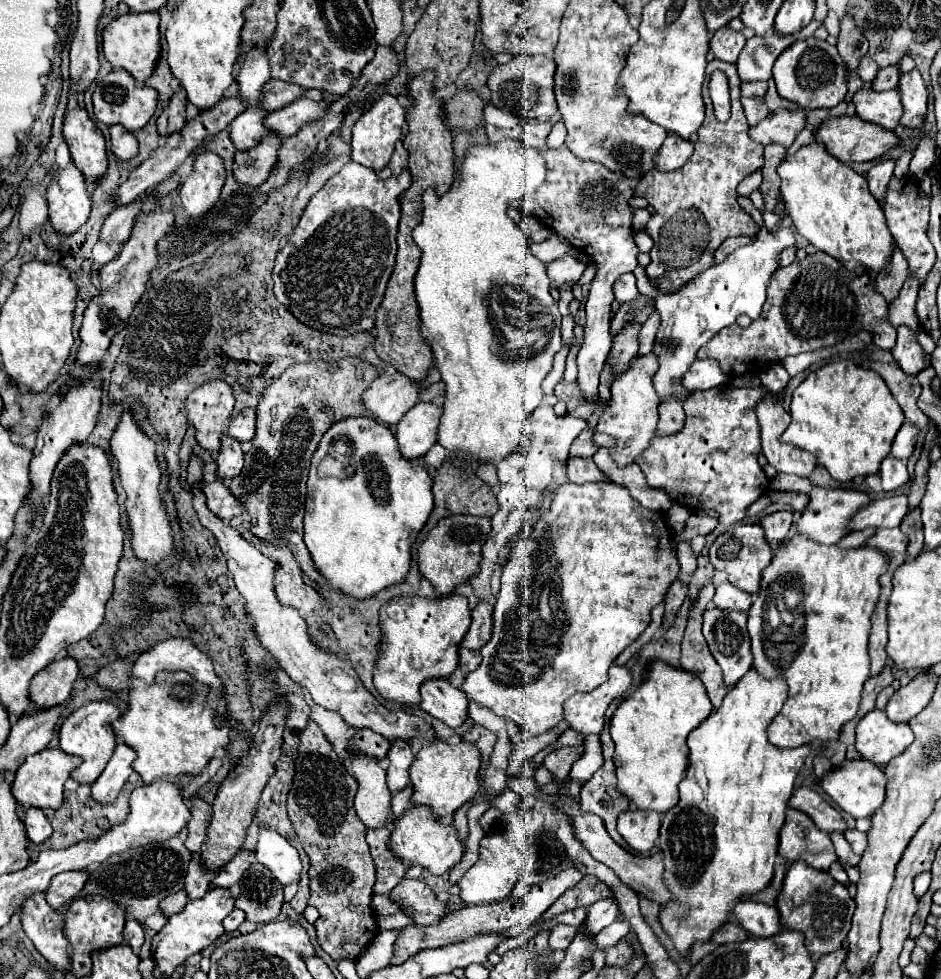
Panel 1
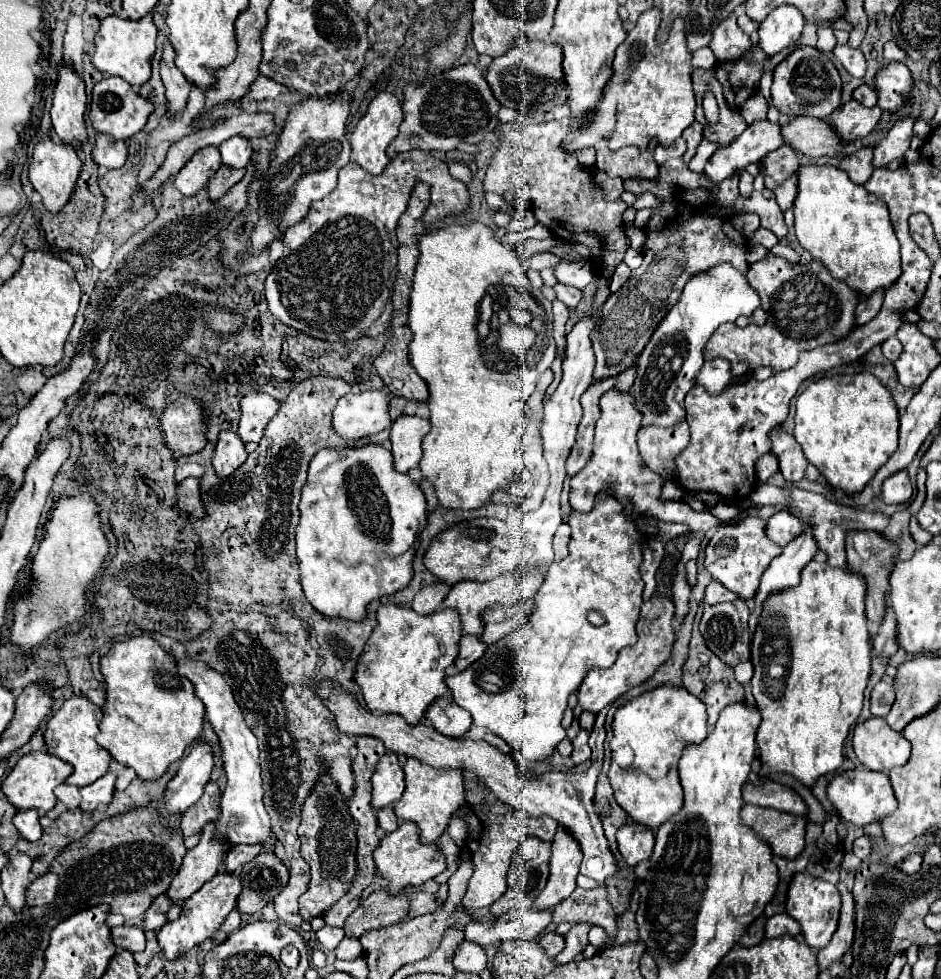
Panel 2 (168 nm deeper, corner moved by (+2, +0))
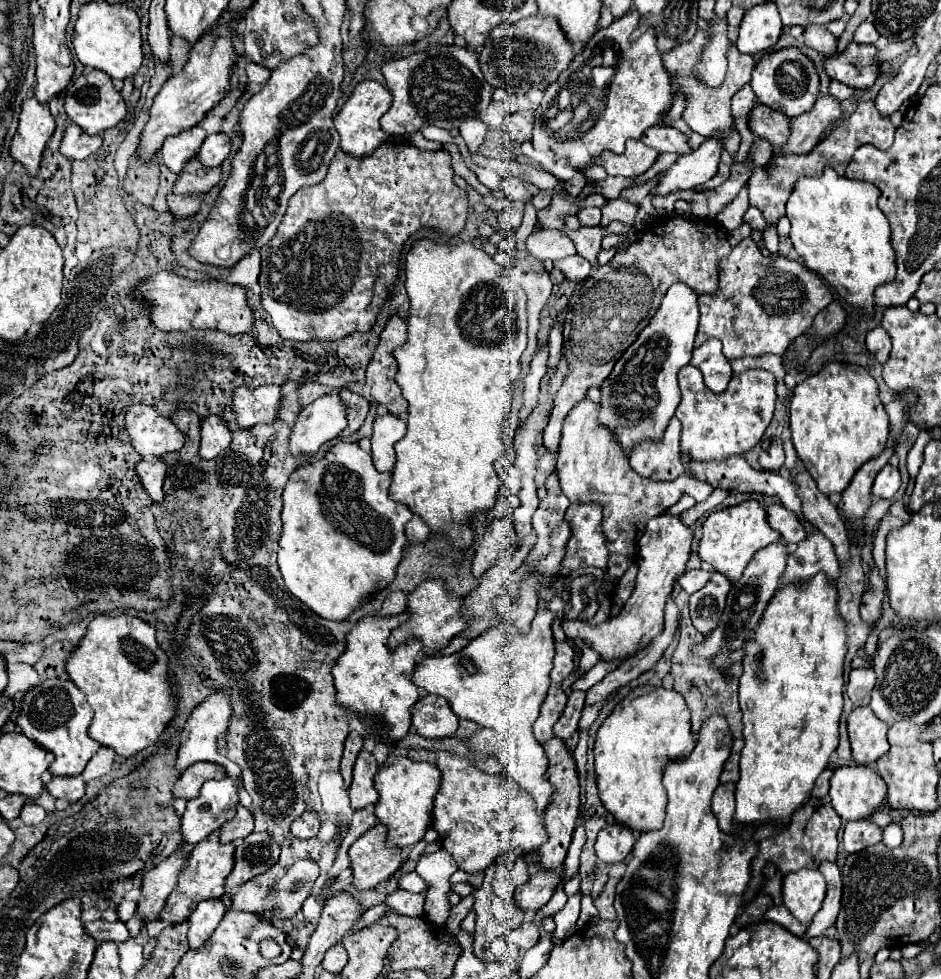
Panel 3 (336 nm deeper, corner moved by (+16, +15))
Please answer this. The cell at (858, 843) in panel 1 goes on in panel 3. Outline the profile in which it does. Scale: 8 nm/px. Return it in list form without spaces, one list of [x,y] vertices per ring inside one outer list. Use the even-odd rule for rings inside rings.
[[[866,818],[848,822],[844,828],[844,836],[842,836],[844,850],[848,854],[860,852],[860,850],[864,850],[880,840],[882,840],[882,828],[878,828],[874,822],[866,820]]]

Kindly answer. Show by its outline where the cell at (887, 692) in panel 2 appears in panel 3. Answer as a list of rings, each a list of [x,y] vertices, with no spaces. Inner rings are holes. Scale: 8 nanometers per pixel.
[[[860,668],[860,670],[852,670],[850,672],[850,680],[848,680],[848,696],[854,702],[854,706],[868,706],[870,704],[870,696],[876,684],[876,674],[872,668]]]

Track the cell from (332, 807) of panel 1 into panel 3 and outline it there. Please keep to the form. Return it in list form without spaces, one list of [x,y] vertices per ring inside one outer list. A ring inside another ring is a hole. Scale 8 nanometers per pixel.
[[[306,810],[302,816],[298,816],[292,826],[290,826],[290,832],[294,838],[298,840],[308,840],[308,838],[314,838],[318,836],[318,830],[320,830],[320,818],[316,814],[316,810]]]

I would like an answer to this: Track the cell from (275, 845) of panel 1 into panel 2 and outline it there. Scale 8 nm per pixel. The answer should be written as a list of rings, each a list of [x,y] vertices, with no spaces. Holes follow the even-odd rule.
[[[182,659],[178,661],[178,669],[184,677],[188,677],[194,683],[196,695],[206,707],[206,717],[212,723],[214,731],[220,737],[222,745],[222,761],[224,771],[228,777],[228,785],[222,793],[222,799],[218,803],[220,817],[214,821],[214,831],[220,839],[224,839],[230,845],[238,843],[264,843],[266,849],[274,851],[272,847],[272,829],[270,829],[270,817],[262,805],[262,779],[260,779],[260,761],[258,761],[258,743],[252,735],[252,731],[246,727],[244,715],[234,701],[234,695],[230,691],[230,685],[222,679],[218,671],[210,671],[210,667],[204,667],[198,661]]]

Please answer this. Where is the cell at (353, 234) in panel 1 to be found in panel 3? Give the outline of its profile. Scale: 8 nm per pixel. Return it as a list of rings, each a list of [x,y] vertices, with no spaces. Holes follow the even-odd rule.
[[[384,142],[366,158],[354,158],[338,150],[326,178],[314,186],[300,188],[292,196],[276,236],[260,250],[262,272],[258,282],[262,288],[262,306],[280,336],[300,342],[340,340],[356,330],[370,330],[378,310],[394,291],[392,284],[398,276],[398,256],[404,242],[422,226],[438,228],[446,236],[456,236],[464,228],[468,196],[466,190],[454,184],[452,176],[450,154],[446,150],[426,152],[406,142]]]

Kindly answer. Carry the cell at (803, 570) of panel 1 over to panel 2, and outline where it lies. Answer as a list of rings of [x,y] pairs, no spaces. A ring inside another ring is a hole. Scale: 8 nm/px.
[[[810,561],[802,571],[798,587],[772,595],[766,601],[764,619],[756,629],[752,643],[752,683],[756,705],[762,715],[756,743],[760,749],[760,761],[766,765],[760,769],[762,779],[768,779],[766,773],[784,773],[812,789],[822,775],[828,775],[842,765],[844,739],[848,737],[850,725],[860,717],[870,677],[870,635],[864,615],[864,595],[866,581],[860,575]],[[768,639],[782,639],[786,647],[772,649],[768,647]]]

